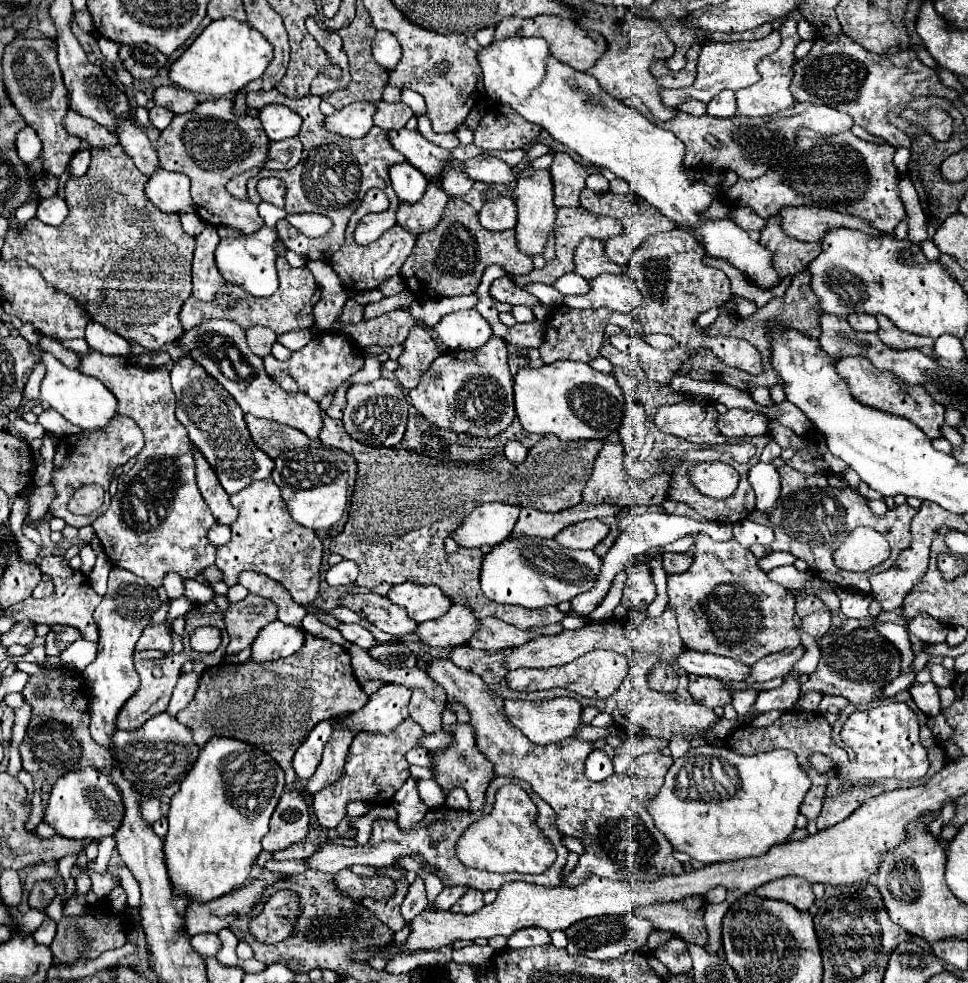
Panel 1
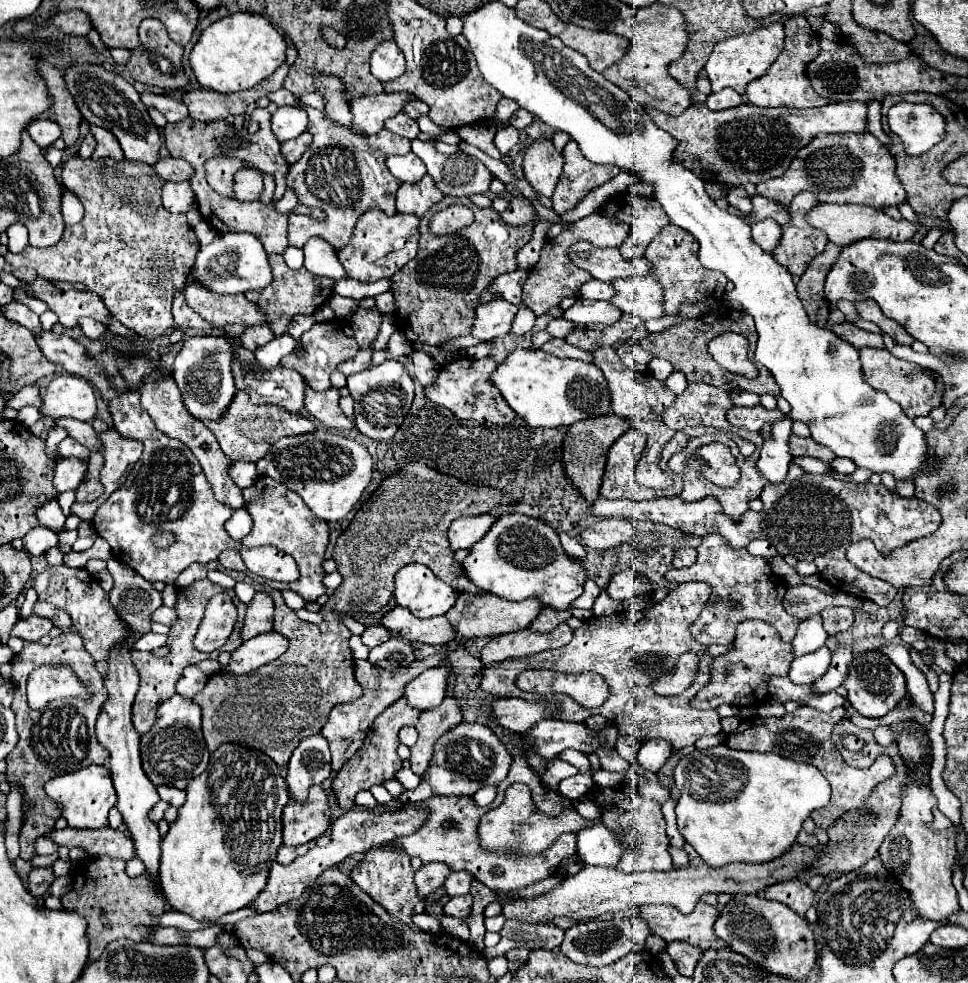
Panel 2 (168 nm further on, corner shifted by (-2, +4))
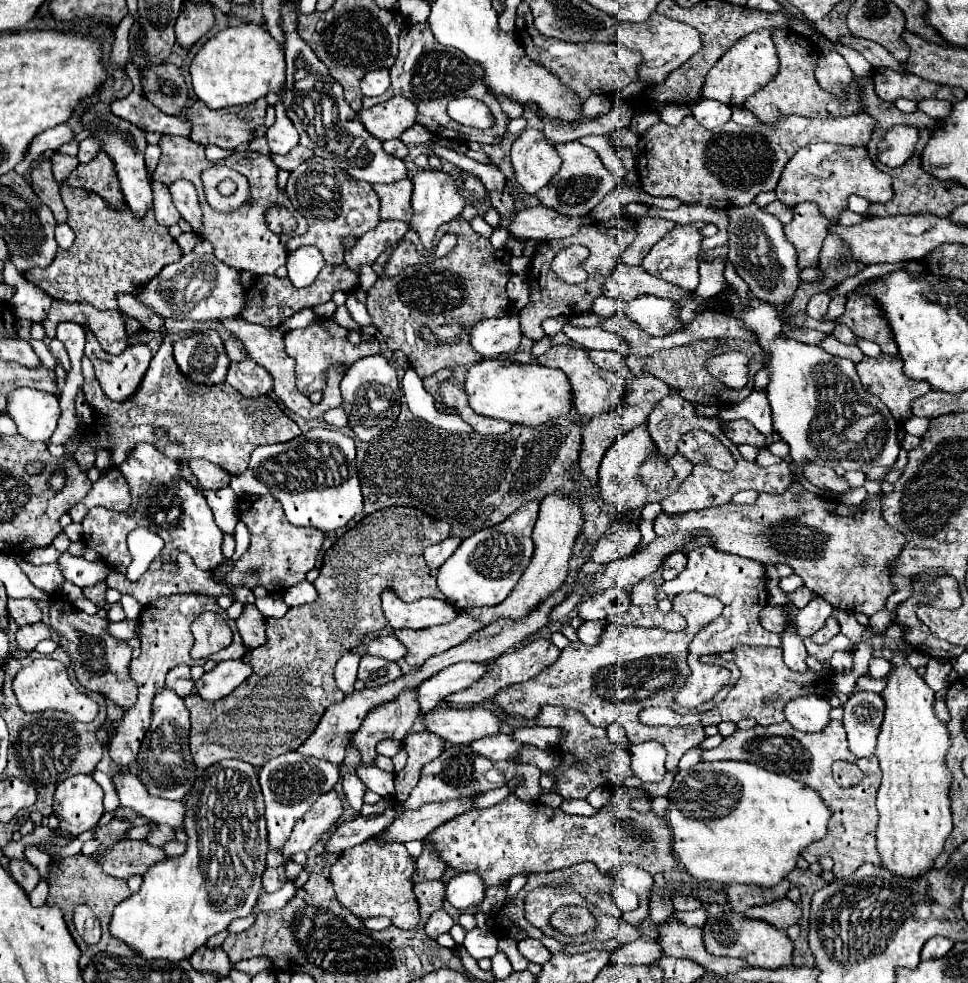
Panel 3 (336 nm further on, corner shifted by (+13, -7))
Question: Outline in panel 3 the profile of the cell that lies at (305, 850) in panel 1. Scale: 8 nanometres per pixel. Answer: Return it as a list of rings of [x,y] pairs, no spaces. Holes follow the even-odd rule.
[[[281,864],[281,866],[277,866],[277,868],[271,868],[271,866],[265,868],[265,872],[263,872],[263,888],[265,888],[265,892],[275,892],[275,890],[279,890],[285,882],[287,882],[285,864]]]

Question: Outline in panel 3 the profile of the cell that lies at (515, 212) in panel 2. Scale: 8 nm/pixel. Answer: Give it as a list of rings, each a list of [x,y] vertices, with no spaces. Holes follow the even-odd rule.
[[[545,206],[523,208],[509,222],[511,236],[521,240],[533,238],[539,242],[571,236],[579,228],[581,228],[581,218],[561,216],[553,208],[545,208]]]

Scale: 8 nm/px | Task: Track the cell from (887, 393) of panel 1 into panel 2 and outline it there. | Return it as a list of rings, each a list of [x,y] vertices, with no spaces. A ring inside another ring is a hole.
[[[872,347],[860,349],[860,363],[862,363],[864,379],[874,389],[886,391],[890,395],[890,399],[894,399],[910,419],[916,419],[920,415],[928,415],[934,407],[938,407],[942,403],[944,383],[942,383],[940,375],[930,369],[918,367],[916,363],[908,363],[908,361],[894,357],[886,347],[884,349],[872,349]]]

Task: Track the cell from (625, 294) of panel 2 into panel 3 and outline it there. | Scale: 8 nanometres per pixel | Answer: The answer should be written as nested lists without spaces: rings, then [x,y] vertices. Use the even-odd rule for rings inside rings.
[[[641,294],[623,304],[623,312],[631,322],[635,322],[643,332],[651,336],[665,336],[683,326],[677,326],[679,306],[667,298]]]

